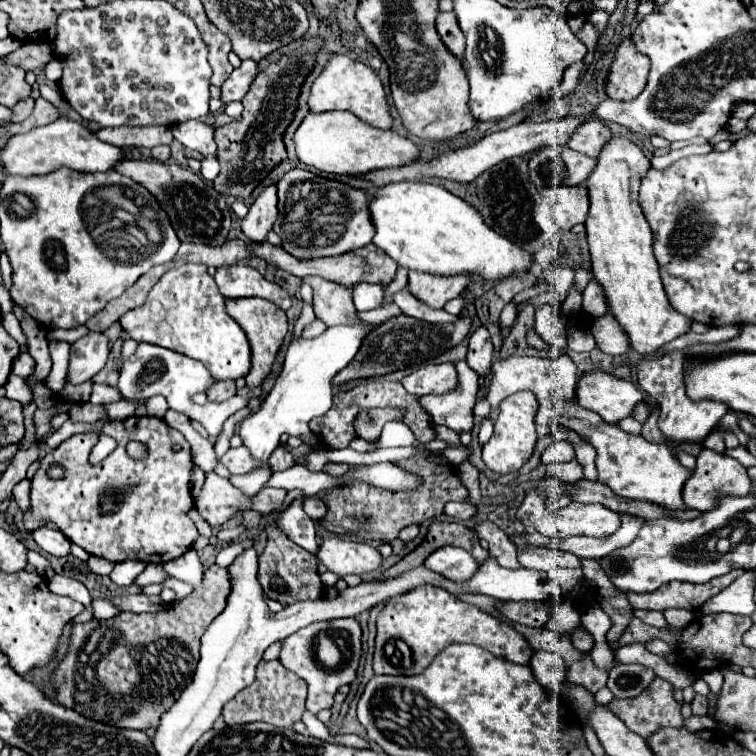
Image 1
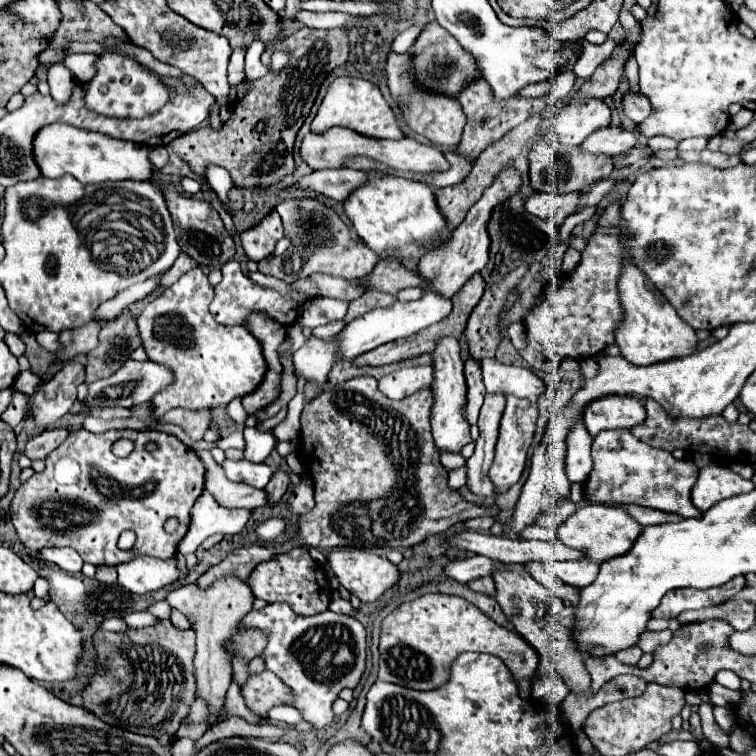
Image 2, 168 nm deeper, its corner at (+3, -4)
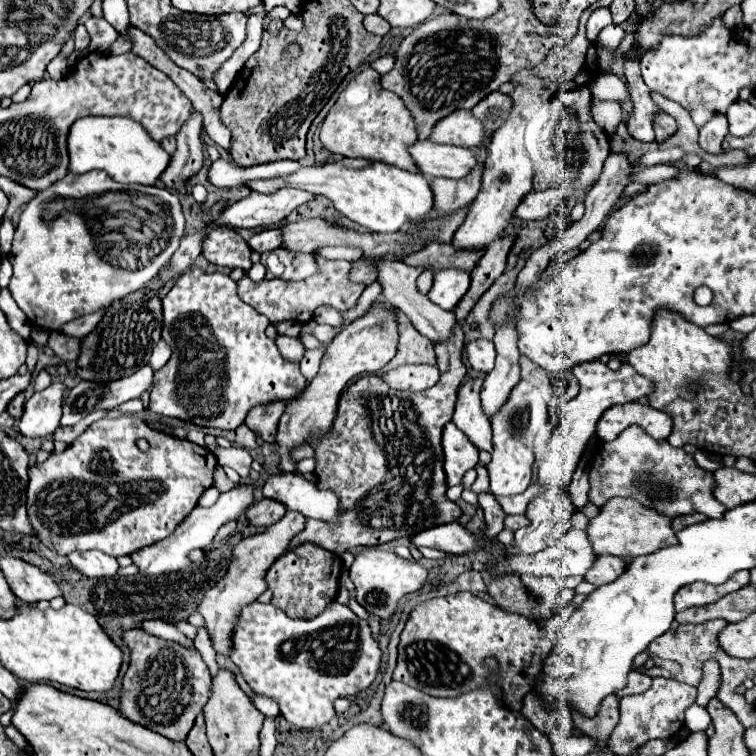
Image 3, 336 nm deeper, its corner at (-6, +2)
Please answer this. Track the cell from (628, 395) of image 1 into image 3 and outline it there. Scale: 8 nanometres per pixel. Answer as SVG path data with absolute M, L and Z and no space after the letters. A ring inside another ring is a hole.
M628 402L616 408L608 408L608 412L604 412L596 428L596 436L604 442L612 442L622 430L632 424L640 426L654 440L666 440L672 432L672 418L664 416L664 412L654 410L648 404Z

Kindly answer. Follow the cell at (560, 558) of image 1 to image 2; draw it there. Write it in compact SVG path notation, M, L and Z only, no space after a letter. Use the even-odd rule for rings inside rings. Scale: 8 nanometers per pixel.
M591 558L581 560L563 560L563 562L547 562L545 570L553 576L559 576L563 582L571 586L589 586L599 572L599 564Z

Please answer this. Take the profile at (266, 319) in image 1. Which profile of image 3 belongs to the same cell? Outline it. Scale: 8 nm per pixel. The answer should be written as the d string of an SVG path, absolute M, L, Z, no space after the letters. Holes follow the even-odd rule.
M266 404L266 406L254 408L254 412L248 414L246 426L248 426L254 434L258 434L264 442L274 444L278 420L280 420L284 408L286 408L286 404Z

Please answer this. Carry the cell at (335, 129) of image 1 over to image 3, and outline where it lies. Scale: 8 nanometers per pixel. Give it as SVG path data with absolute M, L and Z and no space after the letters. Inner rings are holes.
M418 140L418 144L410 148L410 154L424 176L446 176L460 180L466 178L478 164L478 158L472 150L448 144L444 146L432 140Z

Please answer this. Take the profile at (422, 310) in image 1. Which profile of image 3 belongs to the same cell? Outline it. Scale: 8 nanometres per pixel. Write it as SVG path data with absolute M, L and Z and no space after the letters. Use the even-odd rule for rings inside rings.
M426 270L426 272L422 272L422 274L418 276L416 286L418 286L418 292L420 292L420 294L428 294L428 292L430 292L430 288L432 288L432 278L434 278L434 272L432 272L432 270Z

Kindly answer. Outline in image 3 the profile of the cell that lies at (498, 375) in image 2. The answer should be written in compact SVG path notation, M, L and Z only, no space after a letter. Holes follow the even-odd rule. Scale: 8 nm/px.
M480 338L480 340L472 340L466 342L466 354L468 354L468 362L474 370L488 374L494 368L494 360L496 358L496 350L492 340Z

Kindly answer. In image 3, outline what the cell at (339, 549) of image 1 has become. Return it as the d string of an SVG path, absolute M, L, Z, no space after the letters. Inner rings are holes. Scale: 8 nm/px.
M367 547L364 552L360 552L350 568L350 578L356 586L354 596L360 606L366 608L370 616L390 620L398 608L398 602L402 596L412 594L420 590L428 578L428 570L414 562L414 560L404 560L394 552L386 552L382 548Z

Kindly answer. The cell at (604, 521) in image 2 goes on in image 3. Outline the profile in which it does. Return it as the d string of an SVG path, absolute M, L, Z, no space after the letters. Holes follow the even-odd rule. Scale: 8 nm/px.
M612 498L608 504L604 504L604 508L600 508L600 514L590 520L586 532L598 556L612 554L624 560L652 554L664 546L674 546L678 542L676 532L672 530L672 518L644 508L642 504L634 504L634 500L620 498Z

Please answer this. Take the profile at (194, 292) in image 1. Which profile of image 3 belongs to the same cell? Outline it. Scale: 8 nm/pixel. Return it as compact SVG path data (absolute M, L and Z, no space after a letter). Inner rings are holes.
M190 268L178 278L178 284L162 298L164 306L164 328L162 338L172 346L172 358L168 364L154 372L152 386L144 392L142 402L148 412L192 422L196 426L236 430L244 424L248 412L254 406L270 402L290 402L300 396L308 380L300 374L296 362L288 362L270 340L264 330L268 328L268 318L258 314L254 308L244 304L236 292L236 282L222 272L206 274L198 268Z

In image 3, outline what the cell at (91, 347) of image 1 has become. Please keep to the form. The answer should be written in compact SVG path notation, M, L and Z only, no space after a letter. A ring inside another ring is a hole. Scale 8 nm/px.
M54 382L42 392L34 392L34 396L26 402L24 416L18 424L20 434L26 438L48 438L60 426L60 404L66 386Z

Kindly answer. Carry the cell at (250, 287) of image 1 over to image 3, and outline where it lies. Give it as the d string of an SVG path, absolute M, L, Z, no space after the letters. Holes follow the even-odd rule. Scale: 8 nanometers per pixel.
M314 252L316 264L320 270L312 274L306 280L298 282L286 282L286 280L262 280L258 284L252 284L246 276L238 282L238 296L250 304L256 312L264 314L270 322L282 322L282 320L292 320L298 324L306 324L312 320L314 310L318 306L334 306L338 312L346 312L356 306L362 290L366 288L364 284L356 284L350 280L350 268L352 262L346 260L328 260Z

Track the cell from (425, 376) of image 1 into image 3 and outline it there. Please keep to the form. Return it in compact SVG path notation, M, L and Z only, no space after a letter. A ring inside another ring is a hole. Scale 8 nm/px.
M408 364L394 368L382 376L382 380L392 388L392 390L410 390L410 392L420 392L432 388L440 380L440 372L436 366L428 364Z

